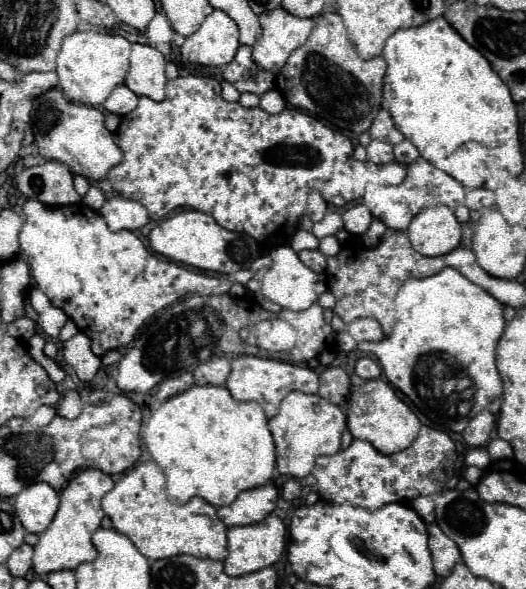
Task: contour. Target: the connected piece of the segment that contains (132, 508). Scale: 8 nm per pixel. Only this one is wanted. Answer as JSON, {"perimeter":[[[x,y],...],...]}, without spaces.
{"perimeter":[[[141,461],[125,471],[115,487],[103,495],[101,507],[113,521],[113,527],[127,535],[147,559],[165,559],[179,553],[195,557],[225,559],[227,557],[227,525],[217,517],[217,509],[197,497],[197,505],[179,505],[167,501],[165,477],[155,461]]]}

